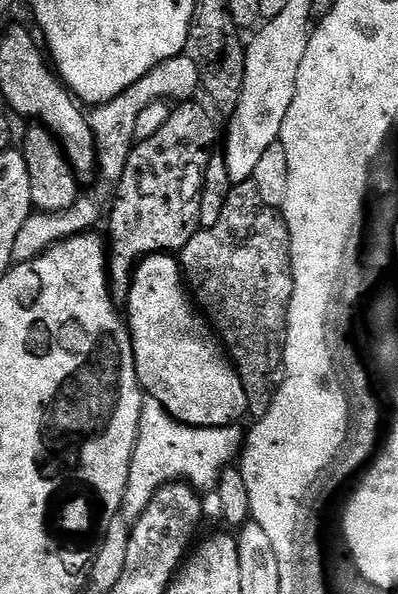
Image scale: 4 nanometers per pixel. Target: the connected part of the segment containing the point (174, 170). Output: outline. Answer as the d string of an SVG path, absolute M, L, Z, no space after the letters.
M181 102L170 111L167 122L163 126L163 130L159 130L159 134L155 134L151 138L134 143L131 154L127 158L127 166L121 175L120 184L116 185L117 201L113 204L113 217L109 220L109 232L113 235L113 241L107 244L107 267L109 270L109 283L113 290L113 298L118 302L128 301L129 292L133 288L133 274L138 263L147 256L154 254L177 254L181 249L187 246L187 242L191 242L191 238L202 227L201 206L203 207L203 193L205 190L205 175L207 174L208 164L215 155L213 147L217 144L217 124L213 121L213 116L201 104L193 104L197 102Z

